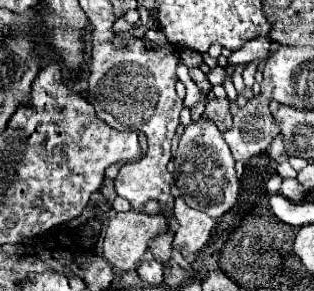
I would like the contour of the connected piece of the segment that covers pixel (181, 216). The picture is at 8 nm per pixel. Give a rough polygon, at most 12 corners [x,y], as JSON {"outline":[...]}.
{"outline":[[181,196],[173,248],[189,258],[209,242],[213,220]]}

